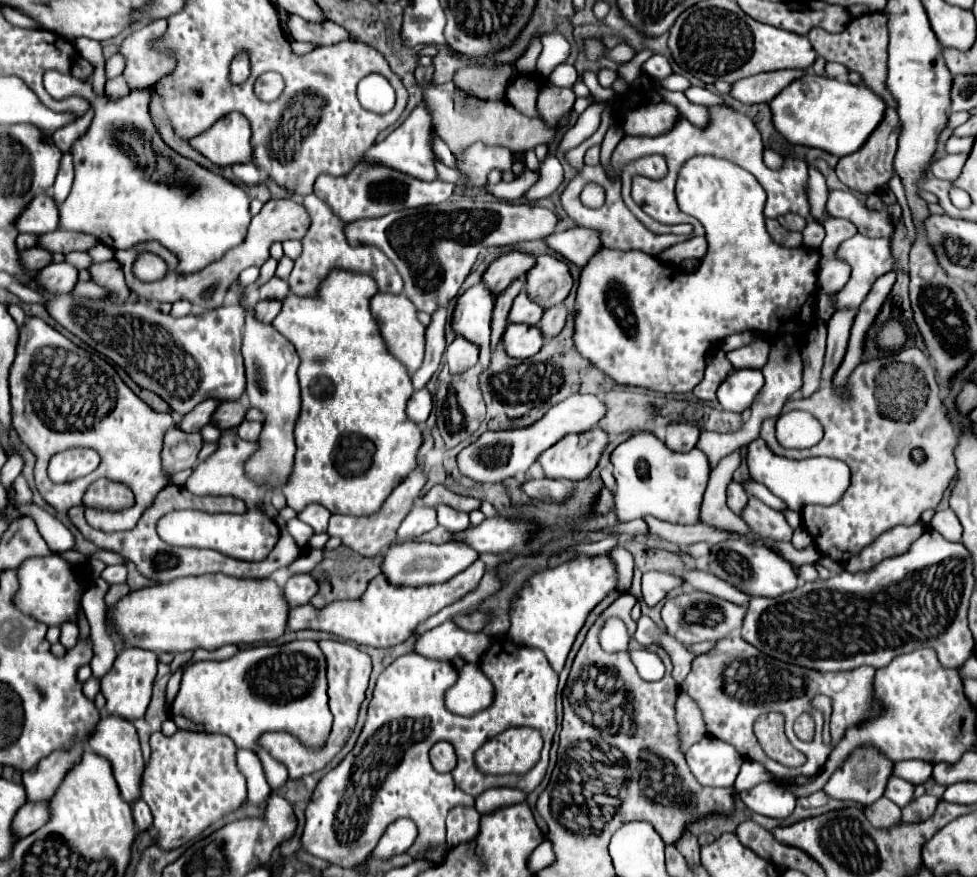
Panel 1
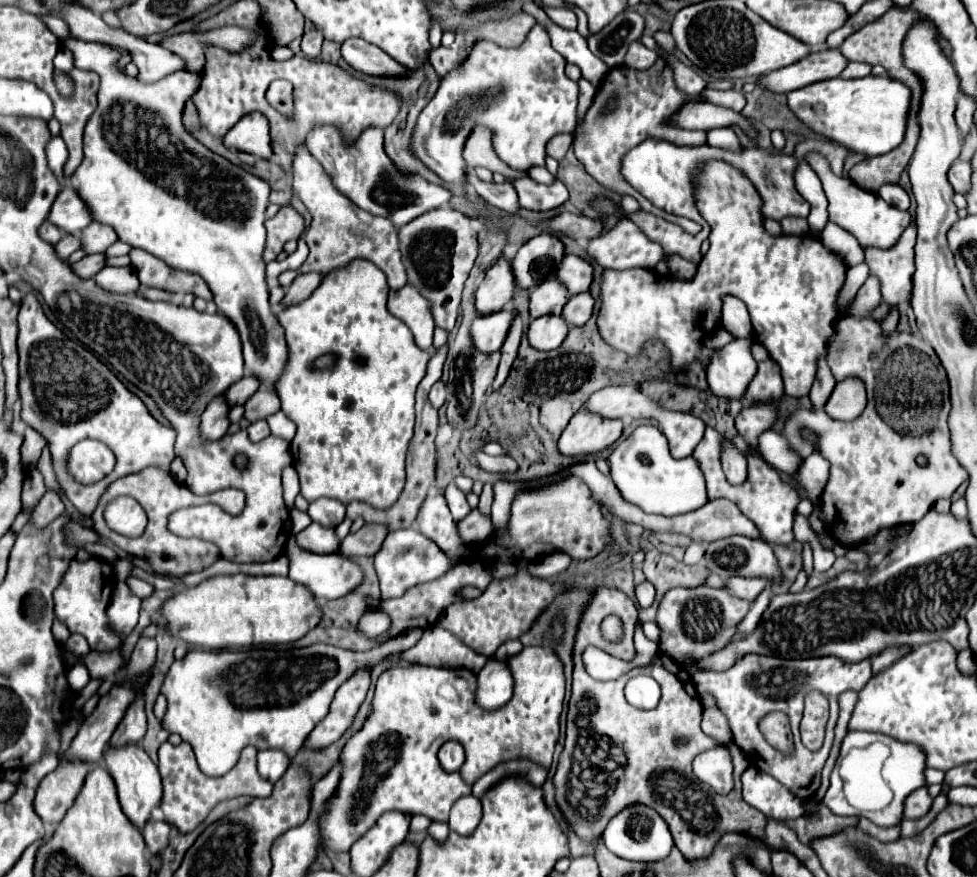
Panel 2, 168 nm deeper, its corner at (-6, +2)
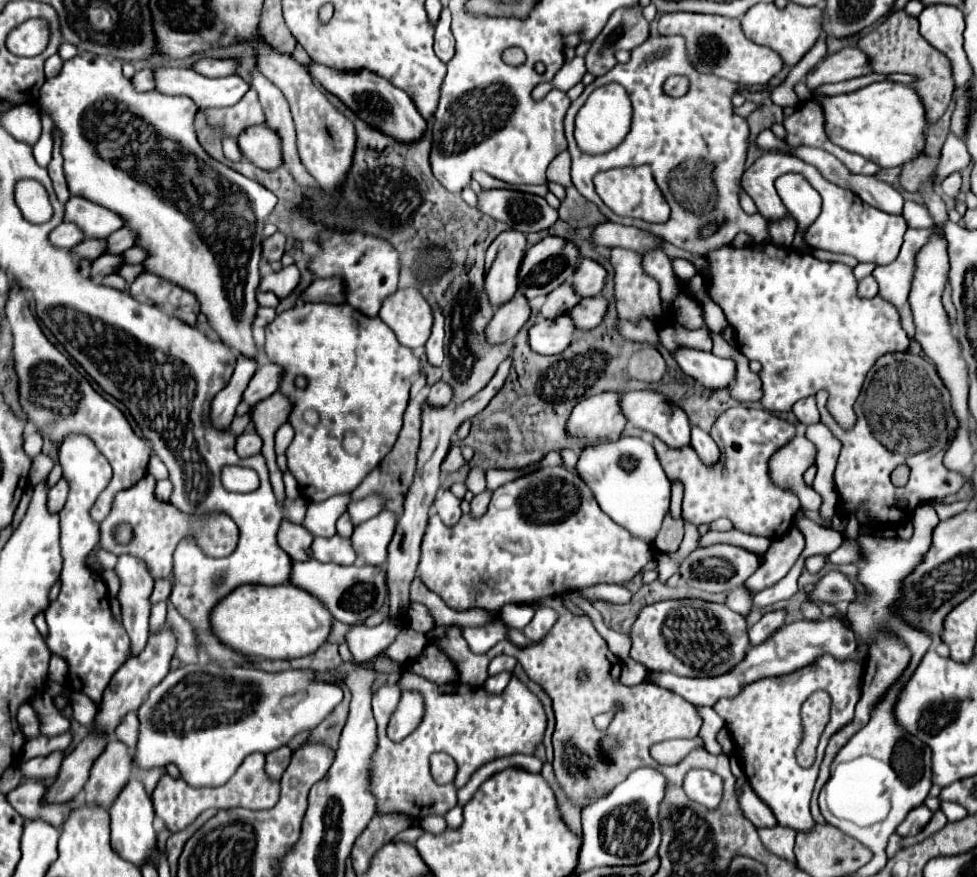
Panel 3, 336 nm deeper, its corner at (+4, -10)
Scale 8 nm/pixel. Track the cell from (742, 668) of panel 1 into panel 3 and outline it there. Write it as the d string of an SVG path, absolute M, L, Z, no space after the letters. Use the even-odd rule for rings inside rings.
M821 655L821 659L815 659L815 663L811 663L809 667L803 667L803 669L791 673L791 675L771 677L771 679L761 679L761 681L755 681L755 683L751 683L751 685L745 685L743 691L741 691L741 695L737 695L737 697L733 697L733 699L721 699L721 701L713 707L713 709L715 709L715 711L725 719L725 727L731 731L731 735L733 735L733 739L735 739L735 743L737 743L735 753L737 753L737 757L743 761L743 771L745 771L745 775L747 775L747 779L749 779L749 785L753 787L753 791L757 791L757 795L761 795L761 801L763 801L765 805L769 805L769 809L773 811L773 815L777 815L777 825L781 825L781 827L789 827L789 829L793 829L795 833L809 833L809 831L815 827L815 819L811 817L811 811L809 811L809 801L811 801L813 785L815 785L815 779L817 779L817 773L819 773L817 765L821 763L821 753L823 753L823 749L827 747L829 737L835 735L835 731L839 731L841 727L845 727L845 723L851 723L851 719L853 719L853 711L855 711L855 705L857 705L857 701L859 701L859 697L861 697L861 679L863 679L863 665L861 665L861 663L857 663L857 661L853 661L853 659L839 661L839 659L833 659L831 655ZM817 689L827 691L827 693L831 695L831 699L833 699L833 705L831 705L831 721L829 721L829 725L827 725L827 729L825 729L825 733L823 733L823 737L821 737L821 745L819 745L819 751L821 751L821 753L819 753L819 757L817 757L817 761L815 761L815 767L811 767L811 769L801 769L799 763L797 763L797 759L795 759L795 751L797 751L797 747L799 747L799 743L801 743L801 739L803 739L801 705L805 703L805 697L809 697L809 695L811 695L813 691L817 691Z

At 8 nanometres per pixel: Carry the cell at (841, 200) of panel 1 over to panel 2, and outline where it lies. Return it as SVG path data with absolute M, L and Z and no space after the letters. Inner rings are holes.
M807 155L807 161L811 163L811 167L817 171L817 175L823 181L823 189L829 199L829 221L833 221L833 223L841 225L843 229L847 229L849 233L853 233L863 247L881 247L881 249L885 247L887 249L887 247L895 245L895 241L901 237L901 233L911 223L911 215L907 211L891 207L881 197L875 197L873 193L859 189L851 179L835 177L831 173L827 161L821 155Z

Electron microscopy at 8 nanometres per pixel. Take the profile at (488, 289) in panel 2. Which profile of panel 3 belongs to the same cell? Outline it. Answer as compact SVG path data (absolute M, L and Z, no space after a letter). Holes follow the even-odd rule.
M503 231L487 249L485 289L493 305L503 305L517 291L517 271L527 251L527 239L519 231Z

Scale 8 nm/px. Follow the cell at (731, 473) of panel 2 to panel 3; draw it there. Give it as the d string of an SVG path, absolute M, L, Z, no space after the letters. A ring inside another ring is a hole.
M699 427L691 429L691 447L697 451L697 455L701 457L703 463L713 465L719 459L719 447L715 445L715 441L711 439L711 435Z

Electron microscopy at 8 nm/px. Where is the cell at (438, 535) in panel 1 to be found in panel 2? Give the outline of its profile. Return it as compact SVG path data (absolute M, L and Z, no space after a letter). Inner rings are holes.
M473 509L465 519L457 523L457 531L463 541L483 545L491 537L491 519L483 517L477 509Z

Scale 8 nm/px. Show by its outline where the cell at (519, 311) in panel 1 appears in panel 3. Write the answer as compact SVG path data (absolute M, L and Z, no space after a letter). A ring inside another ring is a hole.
M567 281L561 287L557 287L553 293L547 295L547 301L541 307L539 317L543 317L543 319L555 319L559 315L569 313L579 301L581 301L581 297L575 293L573 285Z

